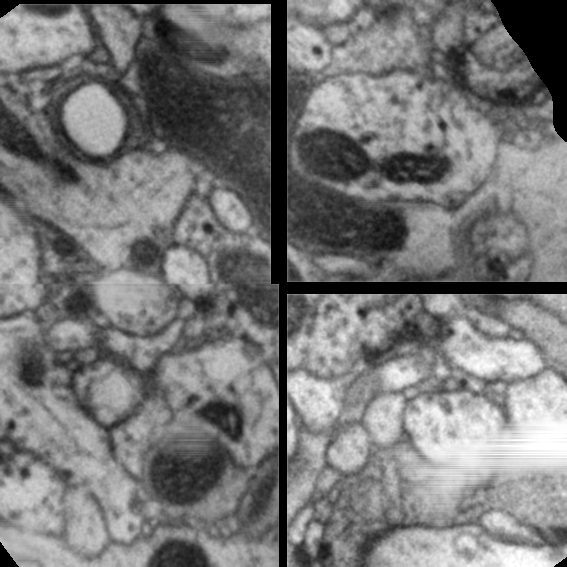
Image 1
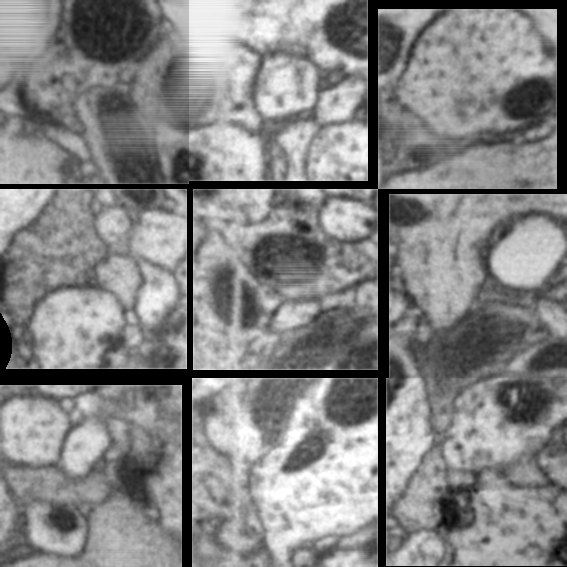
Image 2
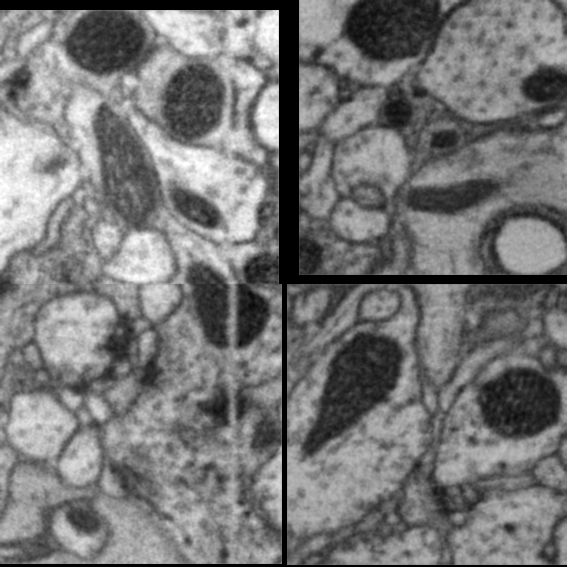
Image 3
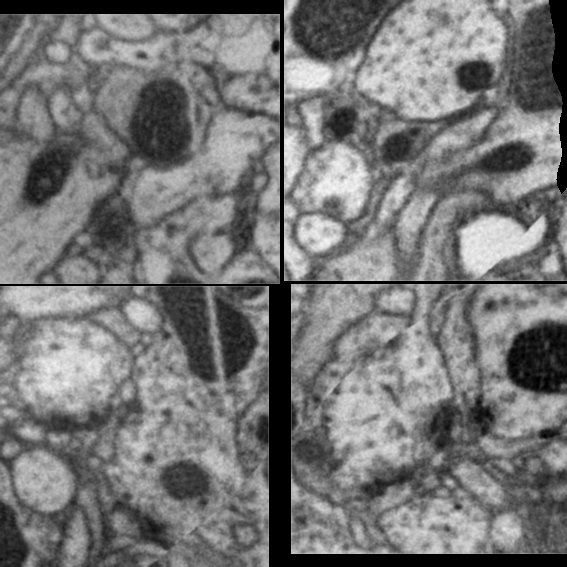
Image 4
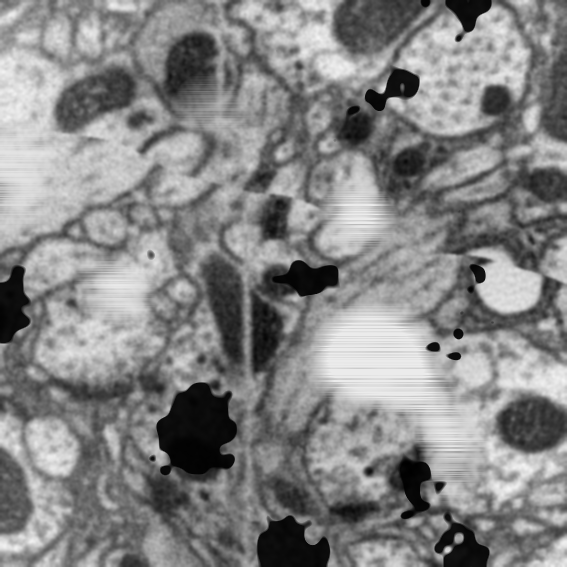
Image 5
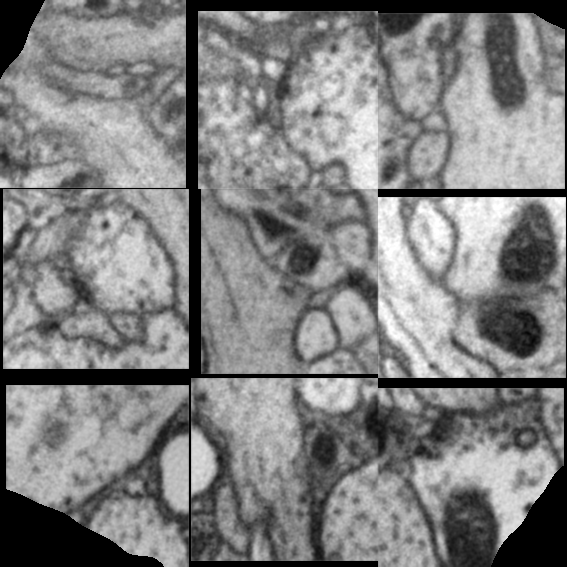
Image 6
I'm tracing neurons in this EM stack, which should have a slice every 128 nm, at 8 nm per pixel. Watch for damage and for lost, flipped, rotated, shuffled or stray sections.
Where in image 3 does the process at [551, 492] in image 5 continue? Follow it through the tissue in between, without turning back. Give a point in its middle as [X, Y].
[551, 471]

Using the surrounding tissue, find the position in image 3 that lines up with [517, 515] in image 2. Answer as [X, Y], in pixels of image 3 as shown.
[512, 514]

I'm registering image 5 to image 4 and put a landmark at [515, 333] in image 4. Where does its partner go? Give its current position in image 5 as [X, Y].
[500, 388]

